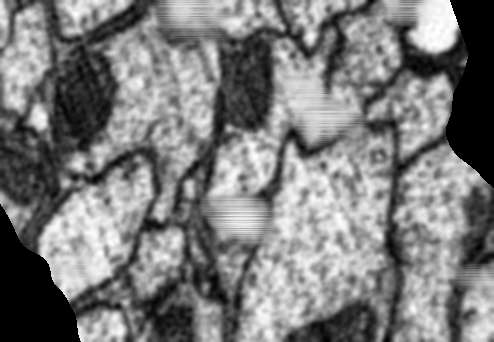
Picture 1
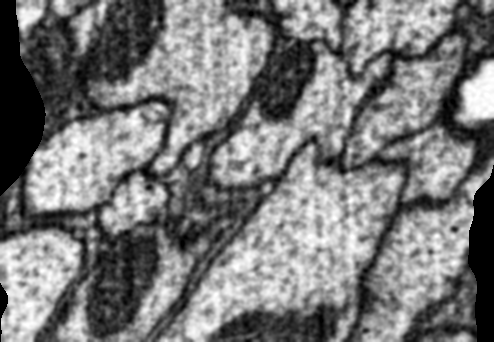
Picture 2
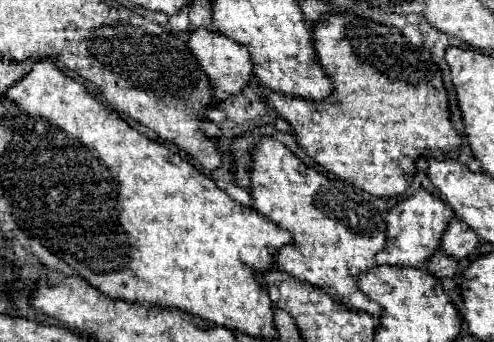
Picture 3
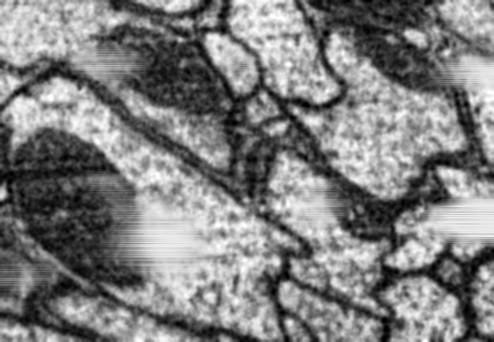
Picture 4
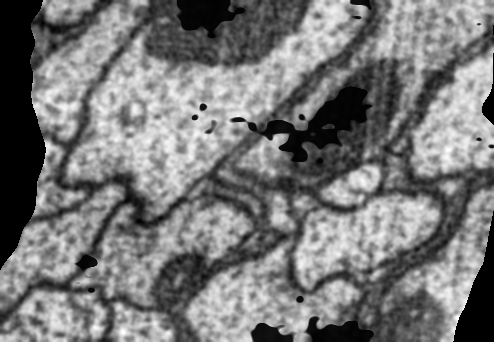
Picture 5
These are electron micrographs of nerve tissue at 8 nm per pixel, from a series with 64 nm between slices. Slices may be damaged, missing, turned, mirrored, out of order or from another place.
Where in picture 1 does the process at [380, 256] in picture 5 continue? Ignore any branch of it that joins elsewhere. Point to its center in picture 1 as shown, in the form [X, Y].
[88, 240]

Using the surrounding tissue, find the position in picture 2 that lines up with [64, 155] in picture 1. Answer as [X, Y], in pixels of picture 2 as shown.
[83, 87]

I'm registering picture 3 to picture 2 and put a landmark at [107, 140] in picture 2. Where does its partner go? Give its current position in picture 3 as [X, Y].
[272, 30]

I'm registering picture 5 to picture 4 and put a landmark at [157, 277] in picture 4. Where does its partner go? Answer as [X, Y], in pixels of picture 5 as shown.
[160, 62]

